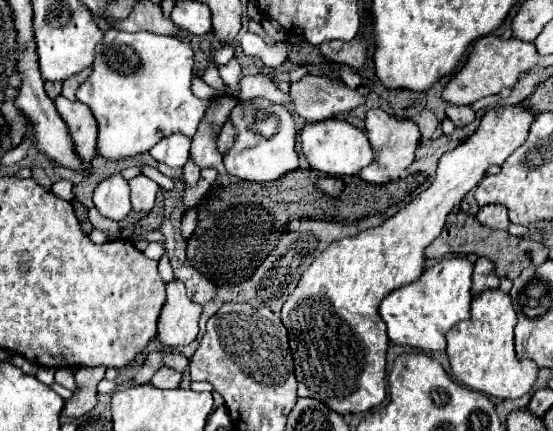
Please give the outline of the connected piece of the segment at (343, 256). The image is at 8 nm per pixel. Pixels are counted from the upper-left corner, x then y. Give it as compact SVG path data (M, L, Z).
M524 102L490 108L480 128L440 158L436 178L428 190L378 228L332 242L310 264L282 308L282 322L288 328L296 364L298 396L316 398L338 414L368 412L384 402L386 350L390 340L378 312L380 302L388 292L412 284L422 276L424 248L442 232L446 216L478 186L490 166L502 166L528 138L534 118L536 112Z

